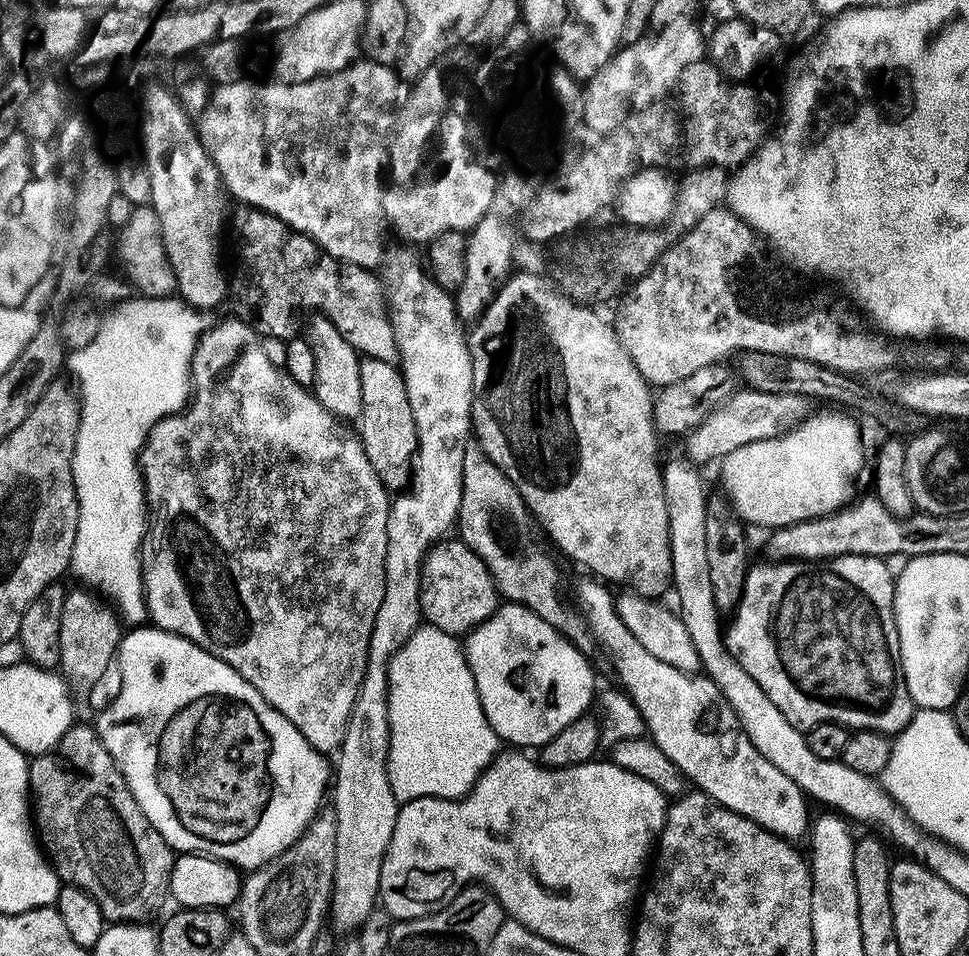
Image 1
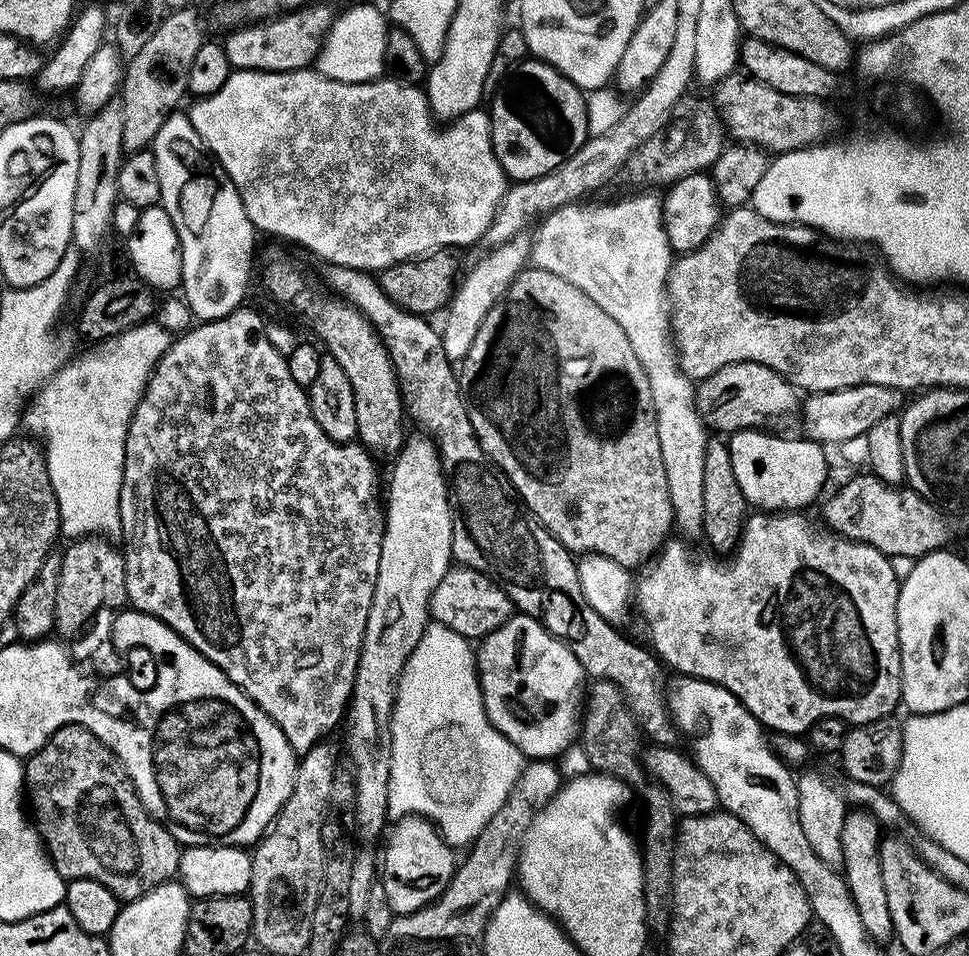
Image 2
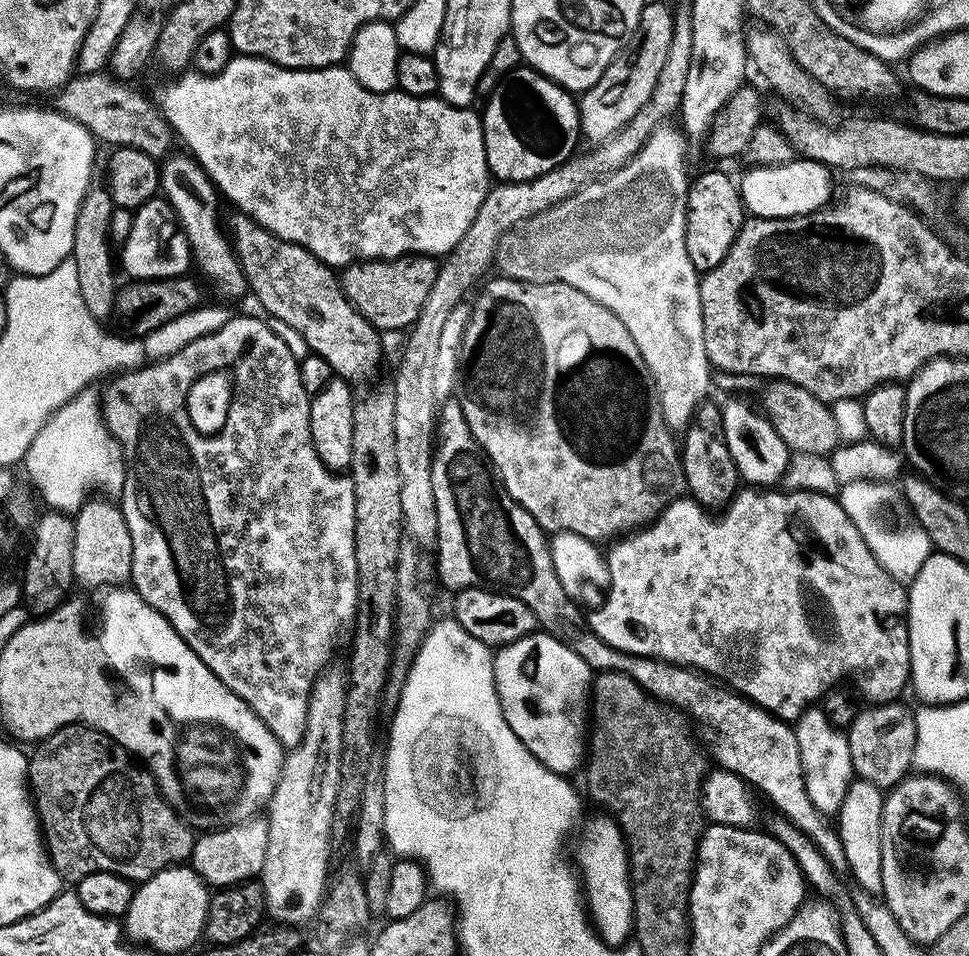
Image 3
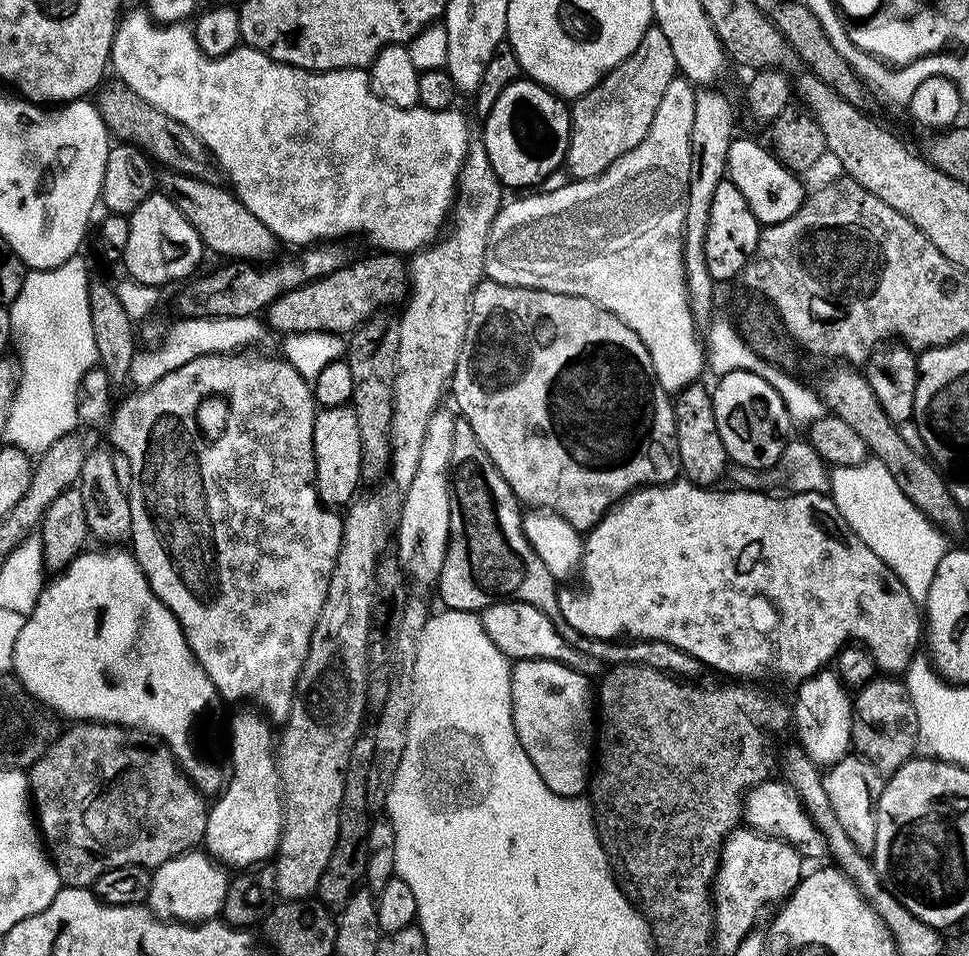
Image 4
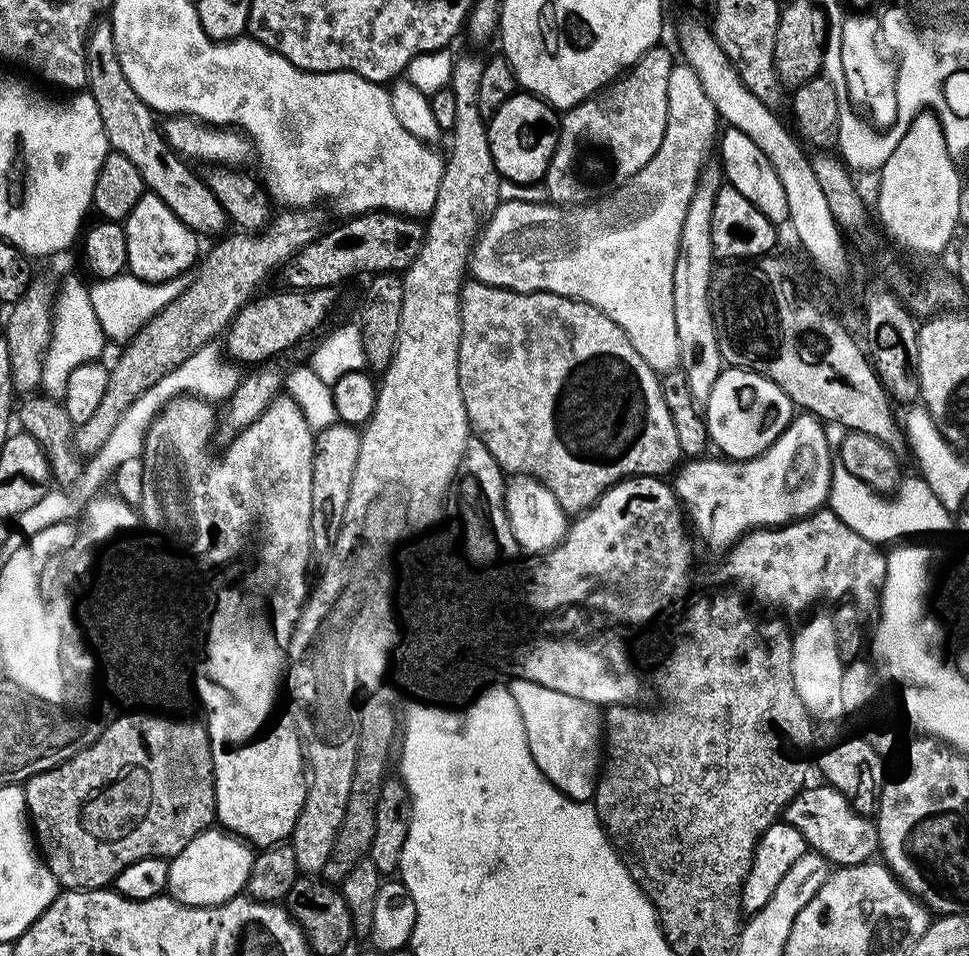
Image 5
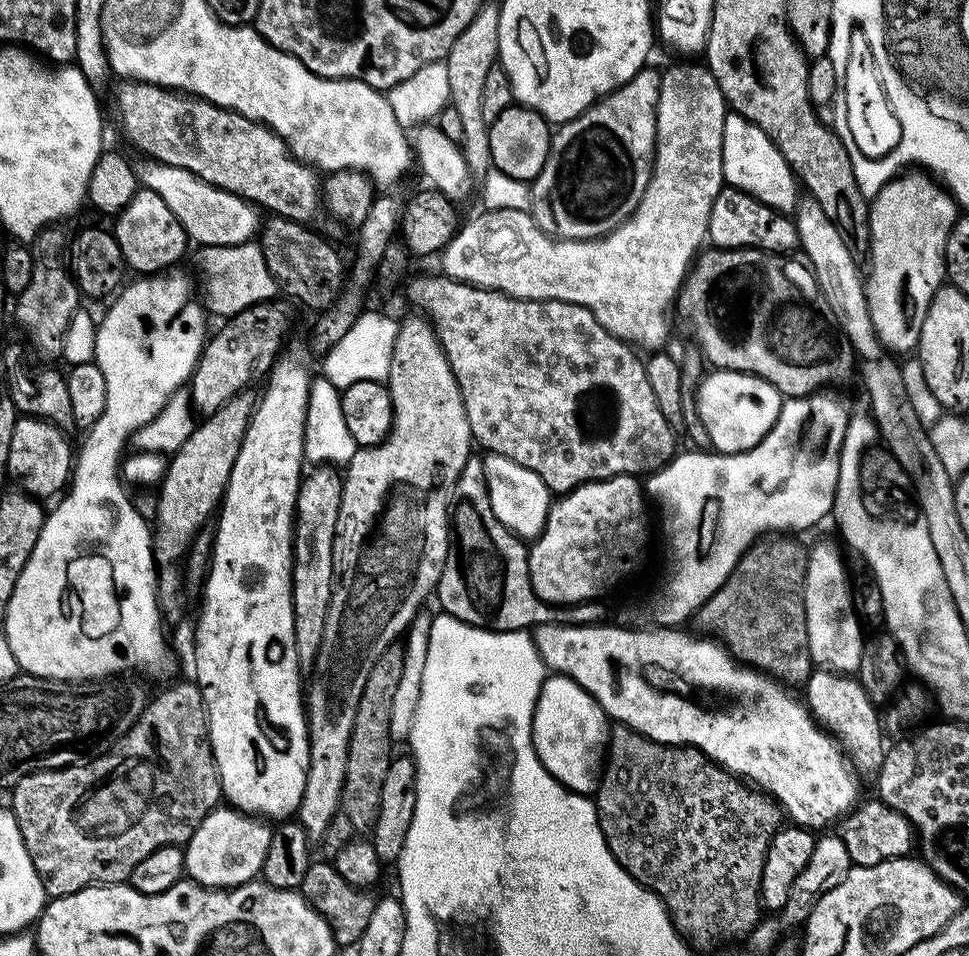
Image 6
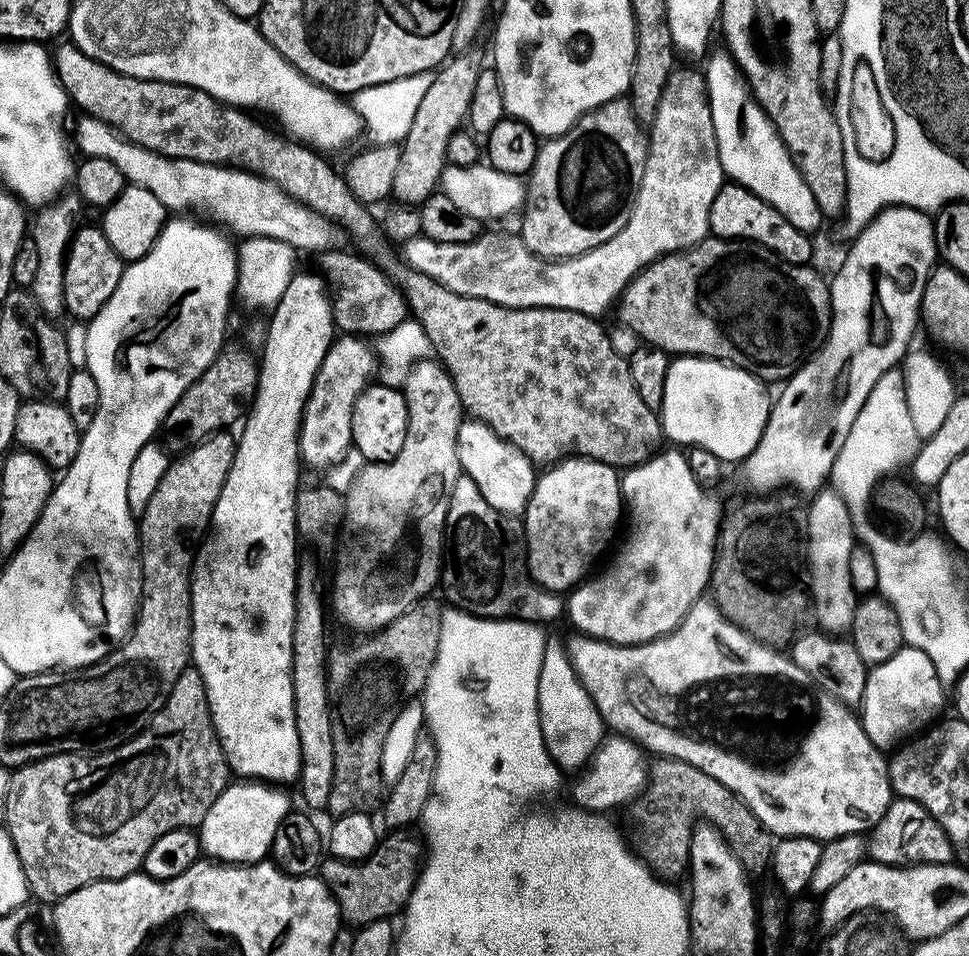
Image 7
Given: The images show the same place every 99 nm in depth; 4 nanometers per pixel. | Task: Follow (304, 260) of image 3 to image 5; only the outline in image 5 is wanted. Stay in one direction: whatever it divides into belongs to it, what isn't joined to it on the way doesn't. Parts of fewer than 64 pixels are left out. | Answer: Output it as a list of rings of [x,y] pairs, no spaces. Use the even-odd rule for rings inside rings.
[[[100,18],[92,26],[88,34],[86,46],[86,70],[88,71],[88,87],[86,92],[92,96],[98,106],[102,126],[105,127],[108,147],[111,151],[126,154],[130,162],[134,162],[138,174],[142,174],[145,189],[151,195],[162,198],[178,218],[192,232],[201,237],[212,236],[215,232],[223,233],[230,221],[222,210],[218,198],[204,183],[199,175],[191,172],[189,161],[173,152],[164,140],[164,133],[157,117],[142,98],[130,86],[126,73],[122,70],[122,62],[118,62],[118,46],[114,46],[114,30],[111,19]],[[156,120],[157,124],[156,124]],[[204,235],[204,236],[203,236]]]

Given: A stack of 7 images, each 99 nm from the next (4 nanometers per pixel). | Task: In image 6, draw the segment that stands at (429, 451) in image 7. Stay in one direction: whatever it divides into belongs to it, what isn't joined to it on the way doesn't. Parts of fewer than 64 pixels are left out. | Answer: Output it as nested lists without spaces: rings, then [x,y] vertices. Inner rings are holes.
[[[412,314],[408,321],[400,324],[397,341],[394,342],[393,360],[390,362],[389,376],[386,387],[392,399],[392,428],[383,443],[372,447],[359,447],[352,459],[346,465],[342,479],[342,506],[338,510],[338,526],[334,530],[334,586],[330,598],[330,610],[326,614],[326,634],[322,634],[322,646],[316,655],[314,673],[316,677],[306,684],[306,715],[308,718],[308,745],[310,746],[310,766],[306,778],[306,790],[302,794],[300,811],[298,813],[299,827],[303,828],[305,836],[322,838],[336,816],[338,802],[342,794],[342,786],[346,778],[346,758],[350,748],[350,734],[354,730],[354,714],[358,714],[358,702],[362,698],[362,690],[366,690],[366,678],[370,678],[370,670],[374,662],[378,662],[381,654],[387,648],[393,647],[407,633],[408,625],[416,613],[425,607],[424,599],[433,595],[436,583],[444,569],[446,558],[450,554],[450,505],[452,491],[458,482],[458,474],[462,474],[462,466],[466,466],[470,453],[474,448],[470,422],[466,418],[466,406],[462,402],[462,394],[458,390],[458,382],[454,378],[454,370],[450,370],[450,362],[442,350],[436,337],[436,331],[423,315]]]

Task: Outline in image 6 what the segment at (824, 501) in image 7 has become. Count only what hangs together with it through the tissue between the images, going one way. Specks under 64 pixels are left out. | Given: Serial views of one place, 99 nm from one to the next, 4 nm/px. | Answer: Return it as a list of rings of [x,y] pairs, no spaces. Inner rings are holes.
[[[828,540],[814,545],[808,552],[808,566],[804,570],[804,605],[808,652],[813,665],[829,672],[859,673],[866,633],[854,610],[852,584],[844,569],[844,560]]]

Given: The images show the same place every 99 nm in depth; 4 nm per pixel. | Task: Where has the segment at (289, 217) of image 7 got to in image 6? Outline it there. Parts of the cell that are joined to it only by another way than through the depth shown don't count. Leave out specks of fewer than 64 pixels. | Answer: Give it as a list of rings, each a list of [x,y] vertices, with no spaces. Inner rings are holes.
[[[150,158],[141,161],[141,164],[135,165],[137,181],[154,194],[158,194],[158,198],[162,198],[166,206],[170,206],[170,214],[178,218],[178,222],[184,227],[184,233],[193,245],[232,247],[251,241],[257,235],[262,224],[262,216],[249,201],[232,192],[210,186],[205,180],[190,174],[190,170],[157,164]]]

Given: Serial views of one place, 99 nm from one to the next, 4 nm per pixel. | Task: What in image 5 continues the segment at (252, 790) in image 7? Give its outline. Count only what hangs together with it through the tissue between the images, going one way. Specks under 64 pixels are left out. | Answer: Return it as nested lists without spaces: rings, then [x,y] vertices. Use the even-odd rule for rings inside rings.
[[[213,826],[207,832],[198,834],[186,850],[171,857],[167,895],[180,904],[195,908],[209,908],[233,900],[247,889],[253,855],[253,849],[239,836]]]

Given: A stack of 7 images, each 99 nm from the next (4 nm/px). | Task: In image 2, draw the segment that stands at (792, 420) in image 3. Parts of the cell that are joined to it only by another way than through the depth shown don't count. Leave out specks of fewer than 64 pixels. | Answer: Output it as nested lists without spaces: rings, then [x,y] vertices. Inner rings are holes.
[[[737,360],[735,364],[722,366],[722,370],[712,372],[706,379],[699,381],[695,389],[696,410],[701,414],[709,412],[712,415],[713,426],[720,432],[736,432],[739,428],[752,428],[755,424],[762,424],[767,419],[772,420],[775,416],[784,416],[787,412],[794,411],[795,408],[797,411],[801,404],[801,389],[791,384],[787,376],[774,371],[770,366],[749,360]]]

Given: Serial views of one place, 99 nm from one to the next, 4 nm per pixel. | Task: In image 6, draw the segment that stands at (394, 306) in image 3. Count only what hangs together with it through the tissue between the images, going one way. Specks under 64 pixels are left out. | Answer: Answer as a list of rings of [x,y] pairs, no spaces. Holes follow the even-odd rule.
[[[267,302],[249,306],[233,316],[227,317],[223,321],[224,325],[220,329],[213,331],[207,337],[204,353],[200,355],[200,360],[196,364],[190,379],[191,407],[197,413],[209,414],[216,412],[230,398],[234,398],[238,393],[251,389],[255,380],[263,381],[268,373],[272,371],[272,365],[276,363],[281,355],[280,347],[284,344],[284,339],[288,336],[288,331],[292,328],[292,312],[284,304],[279,302]]]

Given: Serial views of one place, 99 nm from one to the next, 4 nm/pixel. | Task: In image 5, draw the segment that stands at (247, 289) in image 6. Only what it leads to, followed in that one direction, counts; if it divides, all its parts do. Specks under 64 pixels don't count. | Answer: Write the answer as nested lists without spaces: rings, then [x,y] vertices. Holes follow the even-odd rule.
[[[123,272],[114,278],[93,281],[89,285],[90,304],[94,308],[94,314],[98,317],[105,337],[111,341],[113,339],[118,342],[117,345],[122,346],[131,340],[150,318],[184,293],[189,288],[190,282],[189,273],[164,280],[162,283],[148,283],[129,272]]]

